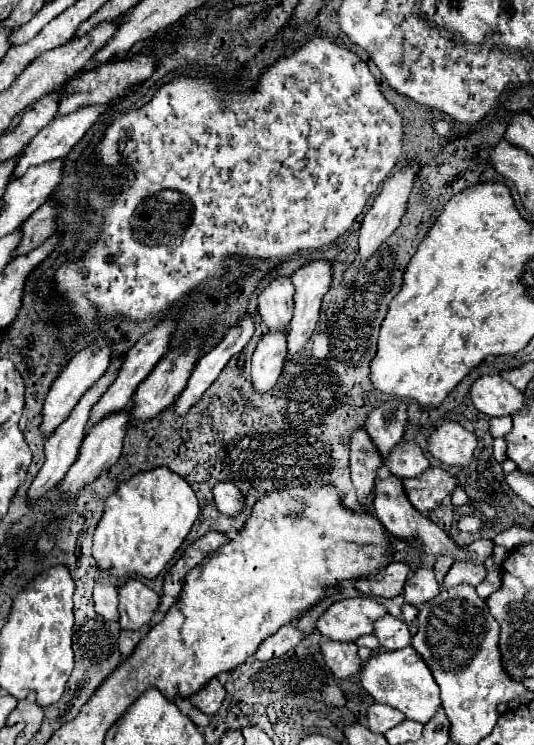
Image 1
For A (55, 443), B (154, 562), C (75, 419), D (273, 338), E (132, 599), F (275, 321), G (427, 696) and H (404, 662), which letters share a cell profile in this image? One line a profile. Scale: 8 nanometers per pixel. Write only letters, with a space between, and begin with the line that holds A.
A C
B
D
E
F
G H

